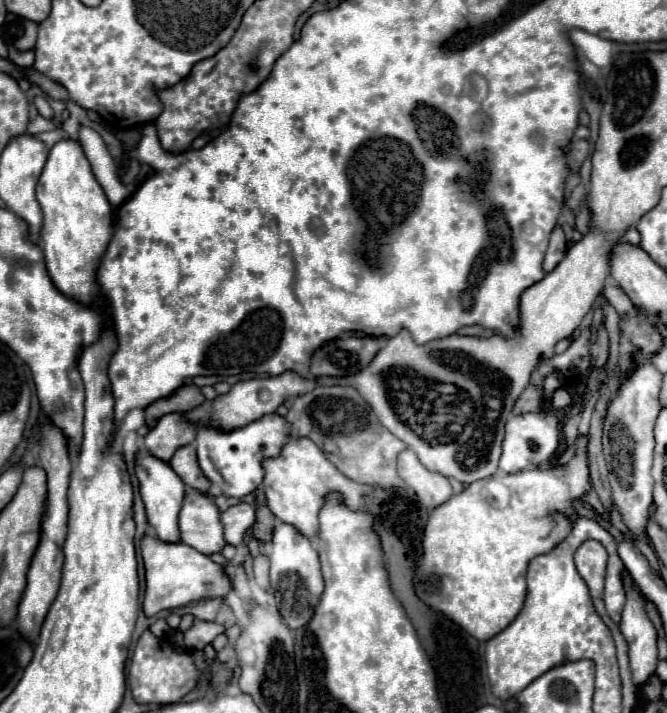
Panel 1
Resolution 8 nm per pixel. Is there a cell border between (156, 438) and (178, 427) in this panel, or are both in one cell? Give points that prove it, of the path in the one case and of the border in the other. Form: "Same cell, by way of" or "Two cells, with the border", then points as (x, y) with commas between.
Same cell, by way of (167, 426)

